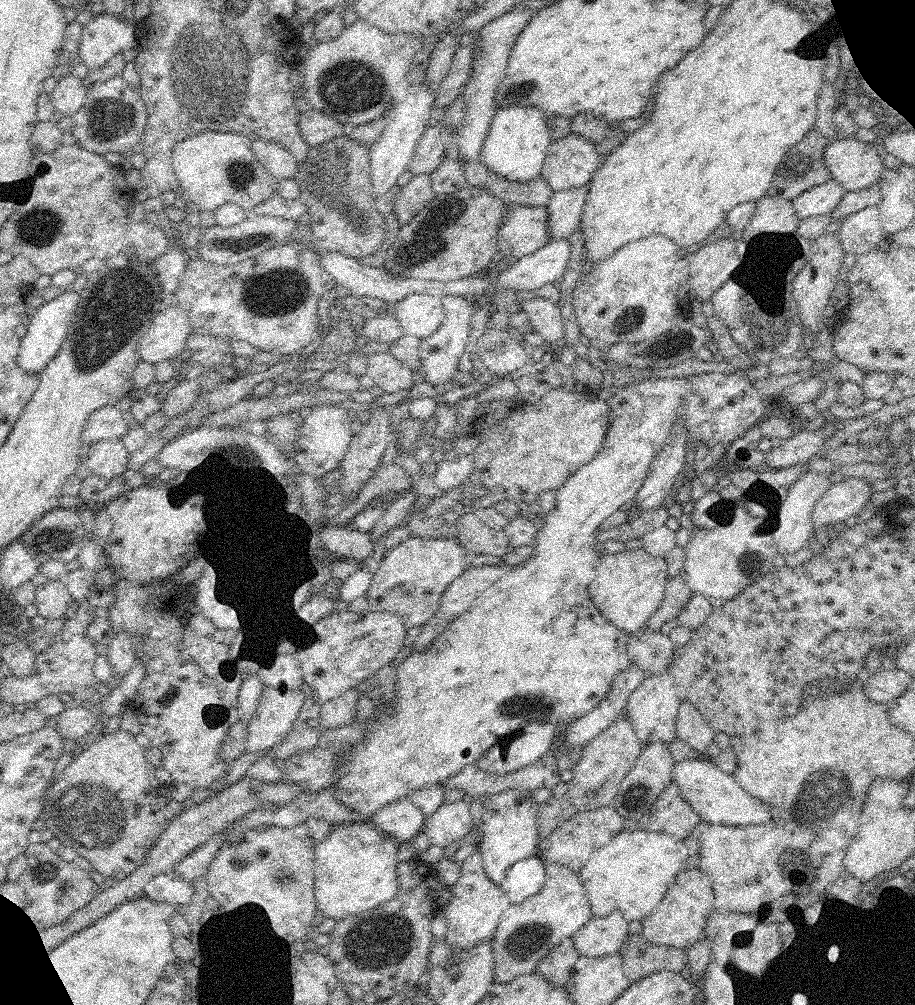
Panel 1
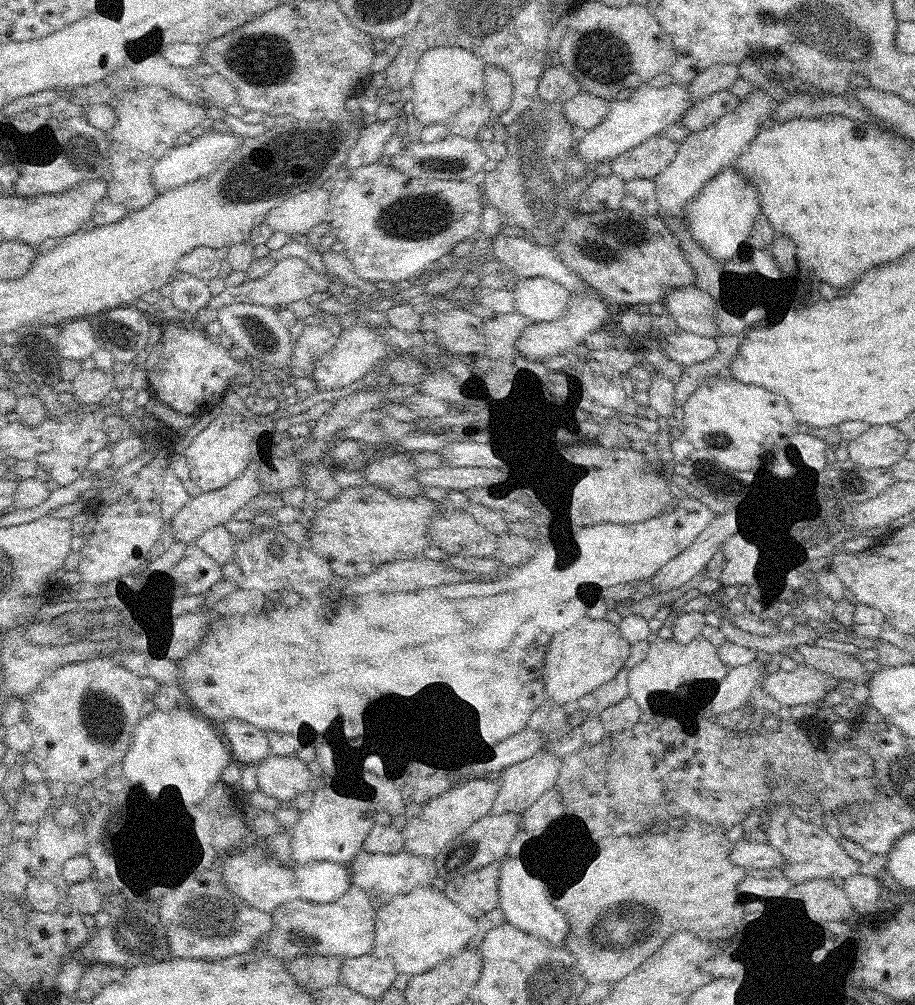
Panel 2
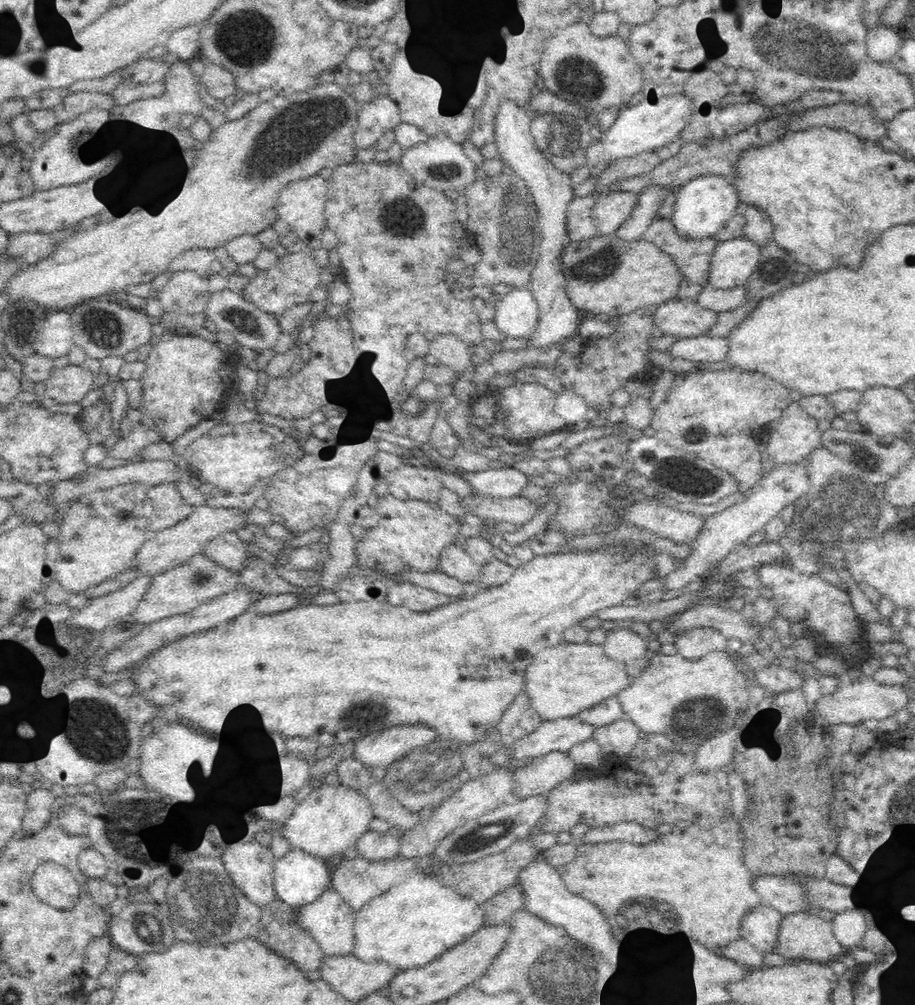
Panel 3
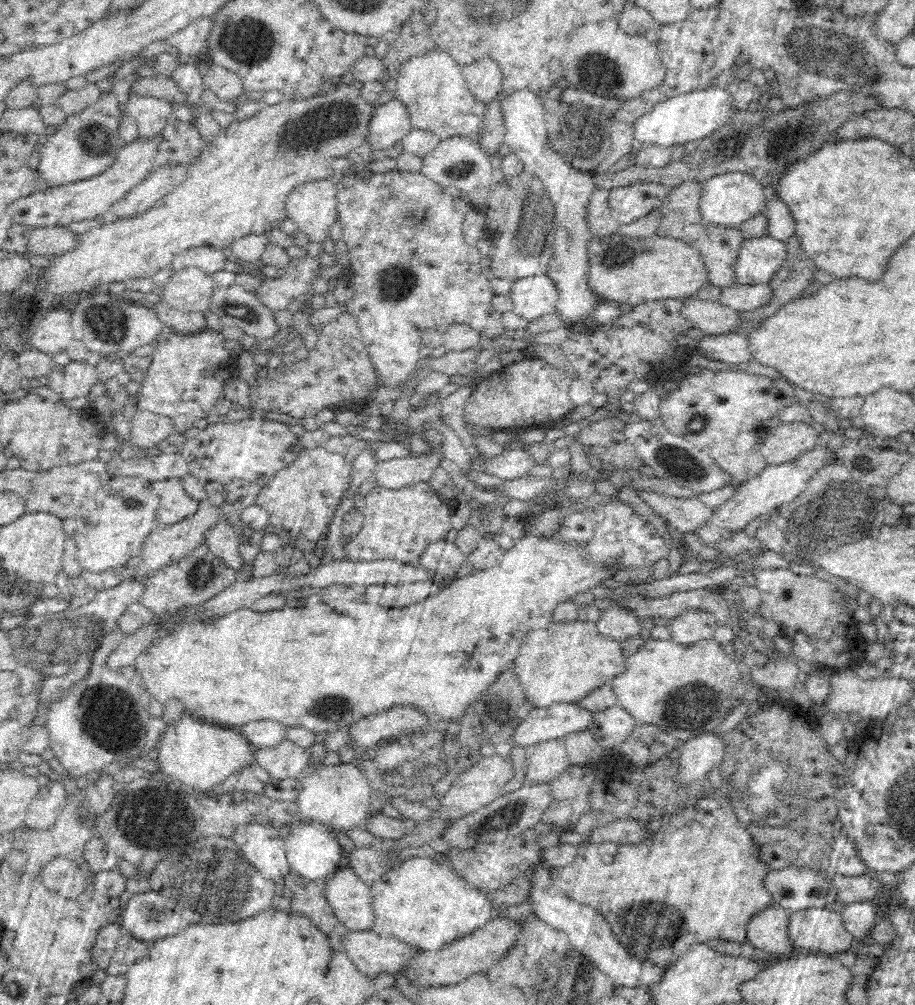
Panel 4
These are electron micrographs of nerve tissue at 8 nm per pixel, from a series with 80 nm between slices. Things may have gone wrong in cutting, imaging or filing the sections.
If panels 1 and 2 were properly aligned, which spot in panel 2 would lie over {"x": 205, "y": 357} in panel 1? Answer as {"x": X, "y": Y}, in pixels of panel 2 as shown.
{"x": 309, "y": 248}

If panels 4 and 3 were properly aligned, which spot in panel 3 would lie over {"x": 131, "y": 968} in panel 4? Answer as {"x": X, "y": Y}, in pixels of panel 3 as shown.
{"x": 125, "y": 979}

